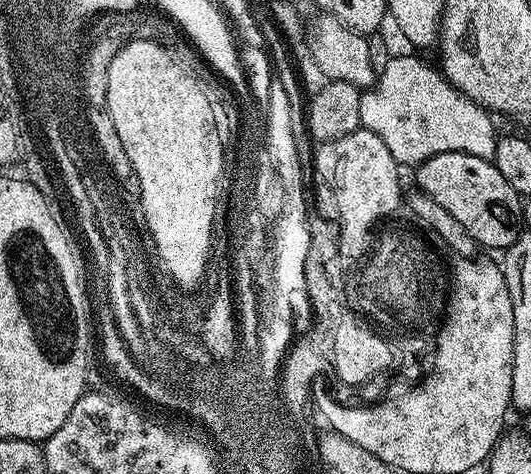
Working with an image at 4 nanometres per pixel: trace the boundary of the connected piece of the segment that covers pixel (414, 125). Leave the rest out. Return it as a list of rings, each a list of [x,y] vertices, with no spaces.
[[[390,55],[377,83],[361,95],[361,126],[379,134],[401,166],[416,166],[435,154],[448,152],[492,160],[499,139],[494,117],[433,68],[417,56]]]

